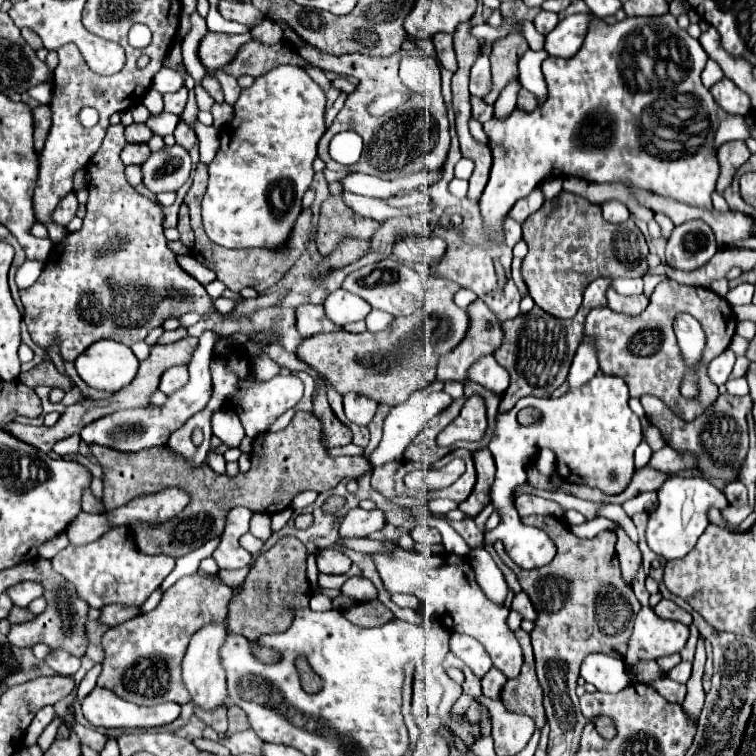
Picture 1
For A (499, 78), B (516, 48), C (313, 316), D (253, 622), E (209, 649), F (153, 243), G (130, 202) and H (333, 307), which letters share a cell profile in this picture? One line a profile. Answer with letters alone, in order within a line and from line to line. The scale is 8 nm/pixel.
A B
C
D
E
F G
H

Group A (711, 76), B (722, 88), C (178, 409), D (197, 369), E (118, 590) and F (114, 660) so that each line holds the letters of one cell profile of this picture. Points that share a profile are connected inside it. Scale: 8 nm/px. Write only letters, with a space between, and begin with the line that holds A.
A
B
C D
E
F

